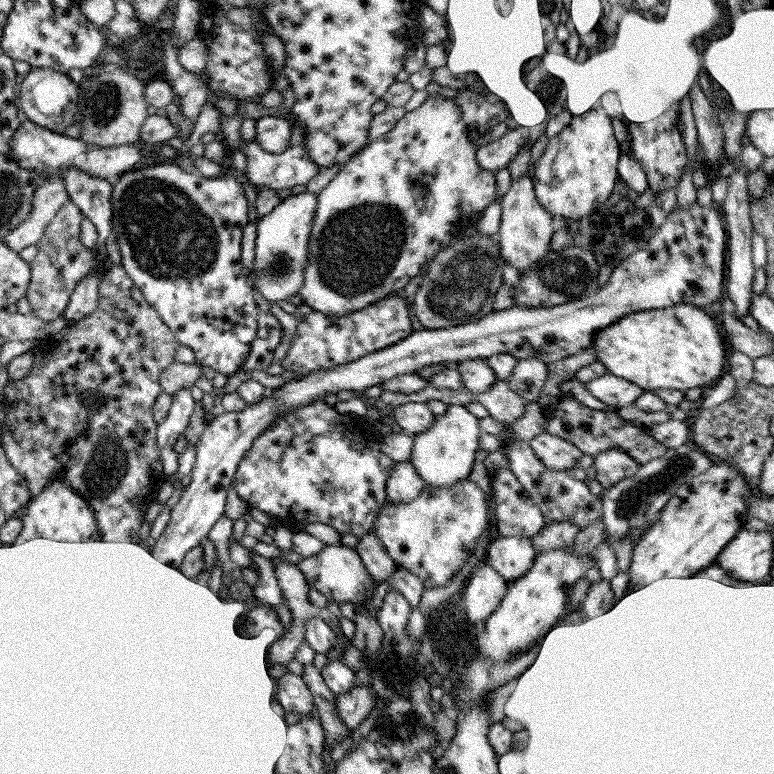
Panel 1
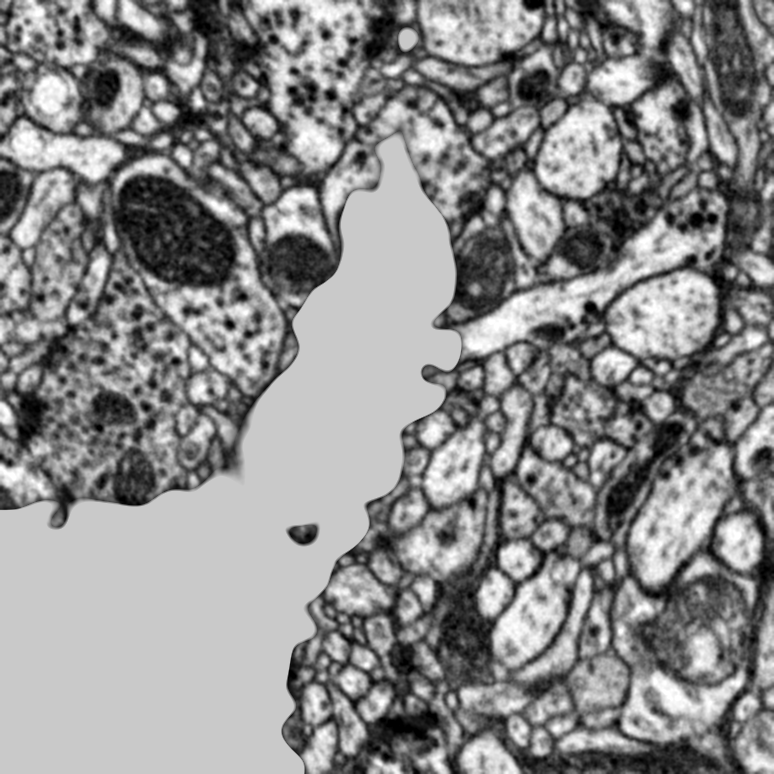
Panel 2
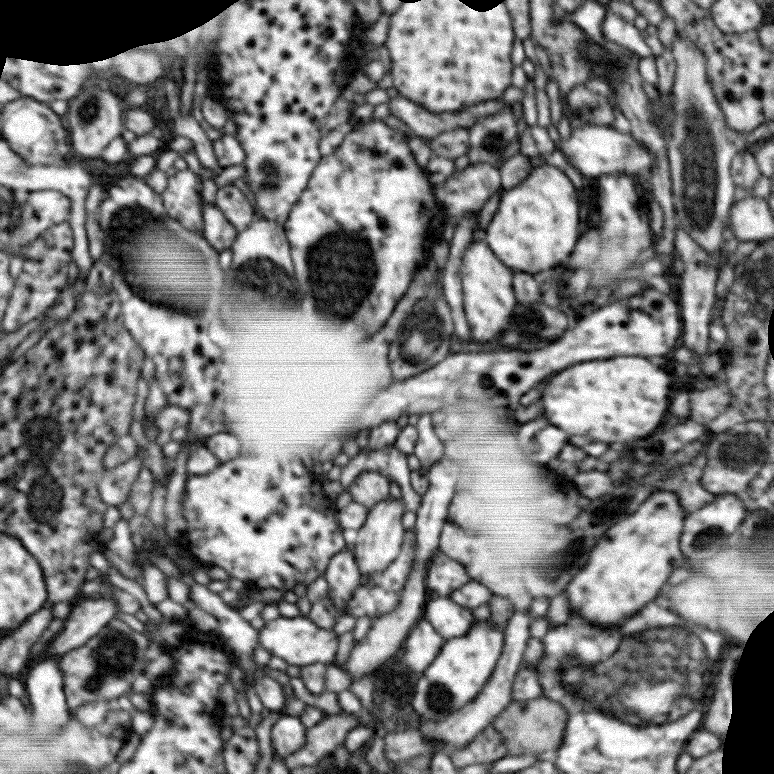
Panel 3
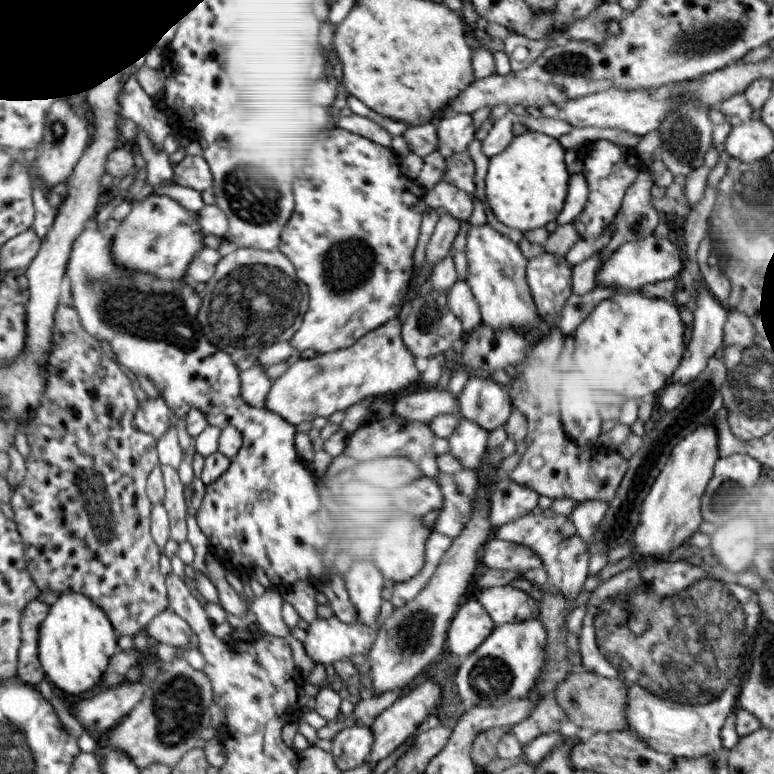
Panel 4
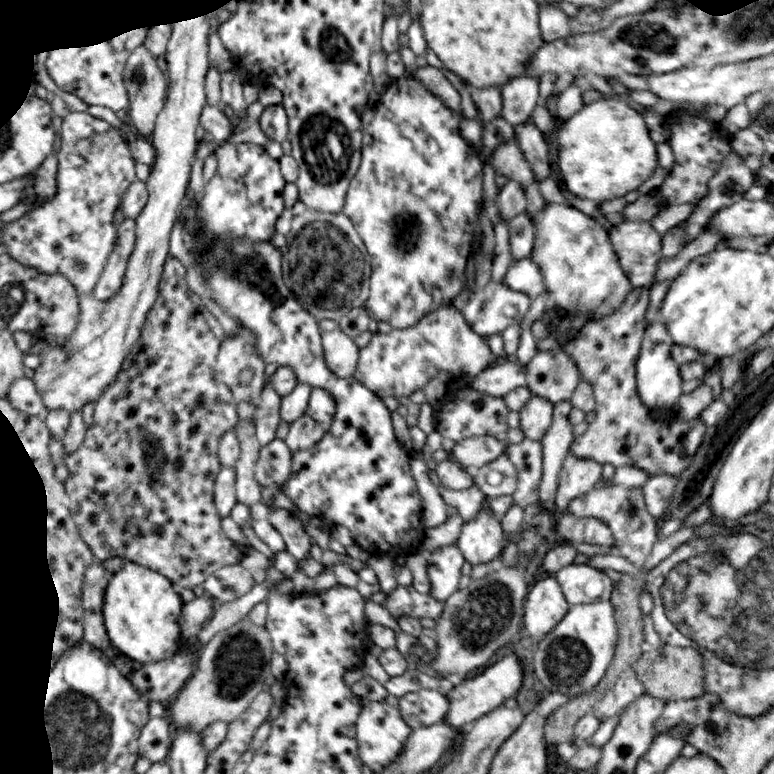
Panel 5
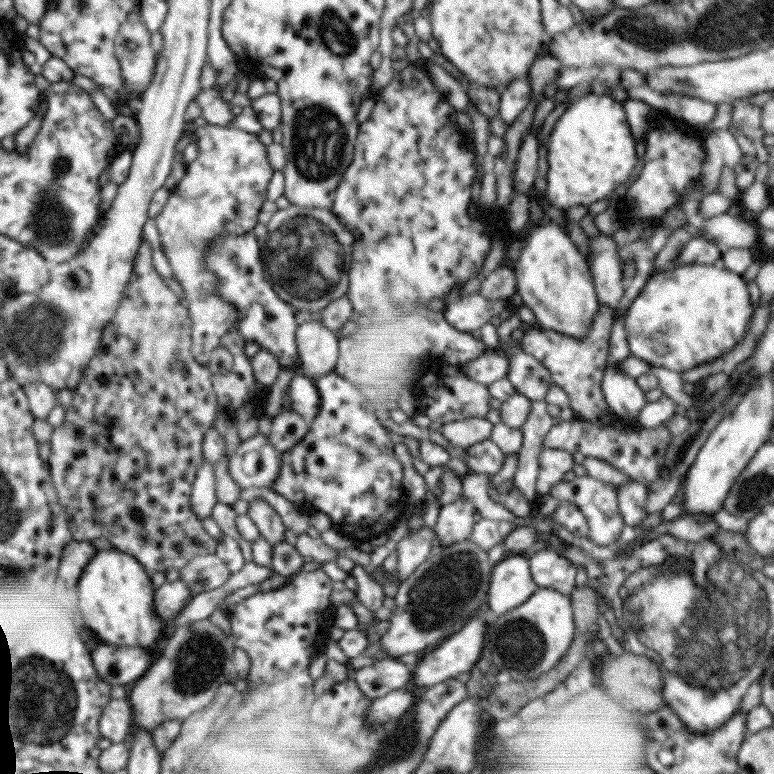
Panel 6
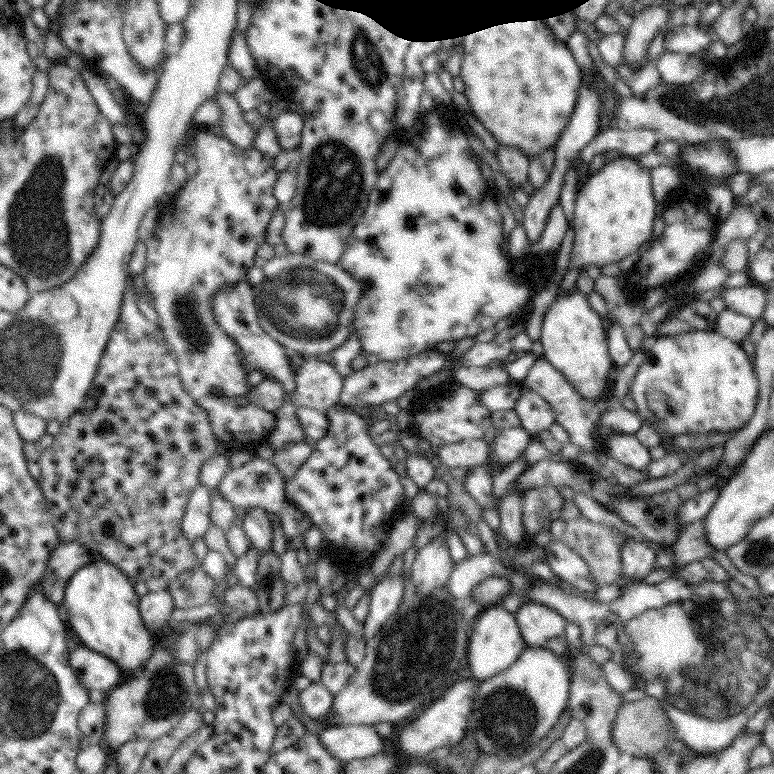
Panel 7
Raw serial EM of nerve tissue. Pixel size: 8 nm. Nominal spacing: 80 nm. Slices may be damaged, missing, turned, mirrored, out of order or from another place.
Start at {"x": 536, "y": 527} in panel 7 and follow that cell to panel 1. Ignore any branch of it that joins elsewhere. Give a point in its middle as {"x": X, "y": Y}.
{"x": 556, "y": 453}

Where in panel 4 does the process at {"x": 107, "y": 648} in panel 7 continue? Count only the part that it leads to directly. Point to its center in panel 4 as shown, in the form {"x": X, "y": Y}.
{"x": 76, "y": 642}

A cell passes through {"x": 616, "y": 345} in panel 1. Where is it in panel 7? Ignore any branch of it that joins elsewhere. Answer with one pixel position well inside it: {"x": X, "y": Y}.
{"x": 687, "y": 383}

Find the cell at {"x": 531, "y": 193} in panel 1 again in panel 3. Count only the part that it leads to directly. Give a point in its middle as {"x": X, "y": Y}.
{"x": 489, "y": 304}

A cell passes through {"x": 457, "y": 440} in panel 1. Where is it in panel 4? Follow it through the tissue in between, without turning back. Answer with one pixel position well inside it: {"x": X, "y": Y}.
{"x": 398, "y": 551}

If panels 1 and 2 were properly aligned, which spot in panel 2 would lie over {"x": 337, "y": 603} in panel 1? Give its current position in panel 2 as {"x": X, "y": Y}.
{"x": 347, "y": 613}

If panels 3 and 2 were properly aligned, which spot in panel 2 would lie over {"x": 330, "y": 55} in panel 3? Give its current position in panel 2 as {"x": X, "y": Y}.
{"x": 362, "y": 22}

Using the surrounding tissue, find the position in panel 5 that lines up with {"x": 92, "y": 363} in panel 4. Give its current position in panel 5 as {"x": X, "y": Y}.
{"x": 181, "y": 312}

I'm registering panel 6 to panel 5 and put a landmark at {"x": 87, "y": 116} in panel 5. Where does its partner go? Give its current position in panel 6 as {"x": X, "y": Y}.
{"x": 70, "y": 87}

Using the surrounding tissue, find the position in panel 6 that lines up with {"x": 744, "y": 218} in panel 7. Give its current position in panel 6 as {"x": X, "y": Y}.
{"x": 732, "y": 148}

